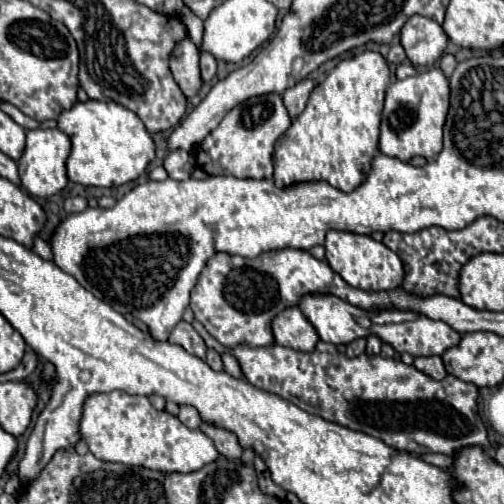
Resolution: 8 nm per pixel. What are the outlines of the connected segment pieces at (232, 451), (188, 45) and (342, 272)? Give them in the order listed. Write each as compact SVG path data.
M202 423L200 429L214 441L216 449L220 451L220 455L224 455L226 459L240 459L242 447L240 447L238 439L234 439L234 433L222 431L222 429L218 429L214 425L208 425L208 423Z
M184 37L170 55L170 71L174 81L186 97L192 97L202 87L200 67L198 67L198 47L190 37Z
M328 231L326 233L326 261L330 267L352 287L364 291L392 291L402 285L404 267L400 257L390 251L384 243L374 241L370 235L358 235L348 231Z

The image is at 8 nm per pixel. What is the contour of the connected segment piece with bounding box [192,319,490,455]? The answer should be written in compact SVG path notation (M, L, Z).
M194 319L192 325L208 347L214 347L218 353L232 353L242 367L244 379L250 379L256 387L266 387L266 391L274 391L274 395L282 395L282 399L290 399L326 421L382 439L398 451L450 455L468 445L490 447L486 427L476 411L478 389L454 375L438 381L396 359L368 357L366 353L346 357L338 353L336 345L324 341L318 341L314 351L294 351L276 343L266 347L224 347L200 321Z

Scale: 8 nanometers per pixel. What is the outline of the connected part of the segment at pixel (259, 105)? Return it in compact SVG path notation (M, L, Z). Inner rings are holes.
M278 93L246 99L244 103L230 109L220 125L200 143L196 151L196 165L208 175L266 179L266 175L272 175L272 147L290 125L292 119L286 107L282 107L282 97Z

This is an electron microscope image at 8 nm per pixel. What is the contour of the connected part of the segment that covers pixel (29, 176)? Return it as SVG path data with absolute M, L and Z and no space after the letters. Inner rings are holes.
M34 129L26 133L26 147L18 159L20 187L34 197L50 197L64 189L66 179L66 159L70 155L70 139L58 129Z

